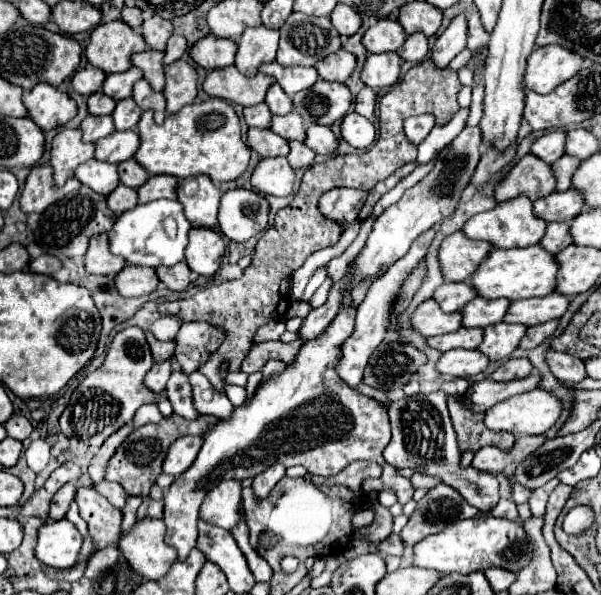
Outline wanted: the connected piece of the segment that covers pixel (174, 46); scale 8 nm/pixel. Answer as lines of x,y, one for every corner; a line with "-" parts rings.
172,35
172,37
168,39
168,43
166,43
162,63
164,63
164,65
170,65
170,63
178,61
178,59
186,53
186,49
188,49
186,39
184,39
184,37
180,37
180,35

